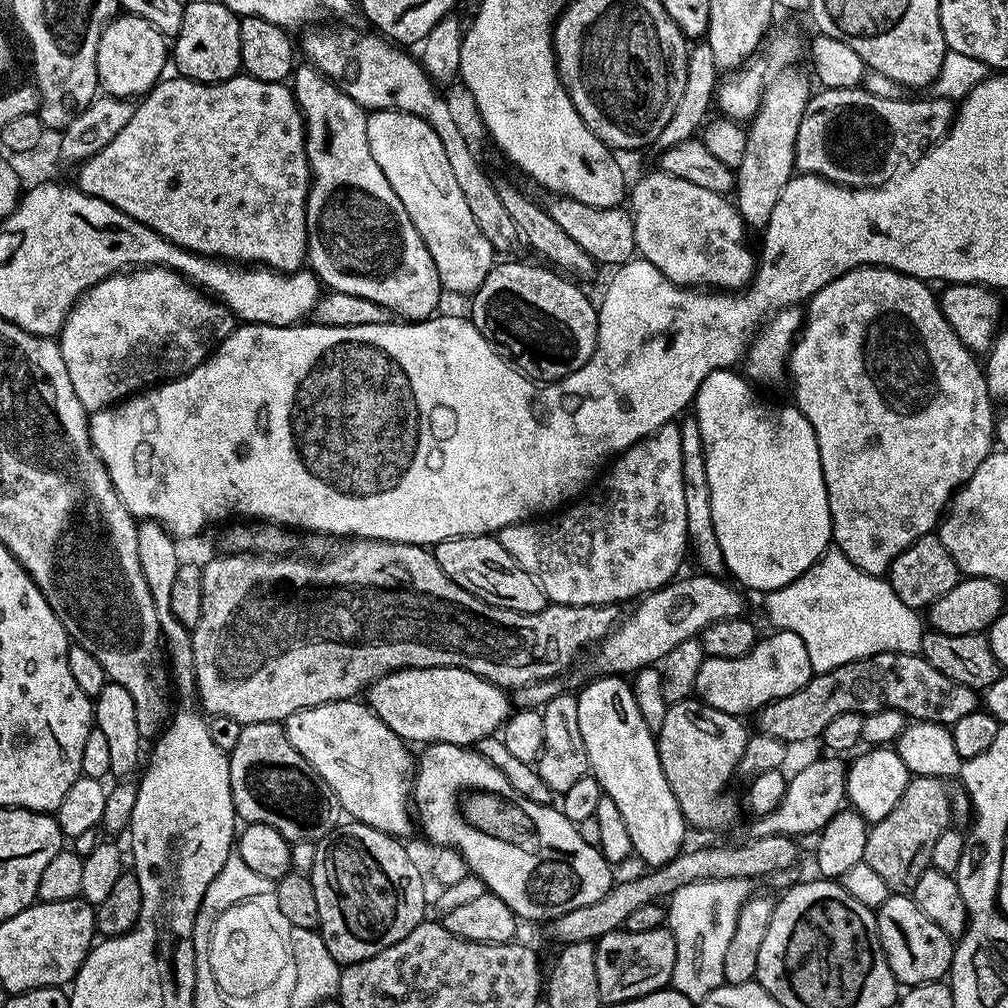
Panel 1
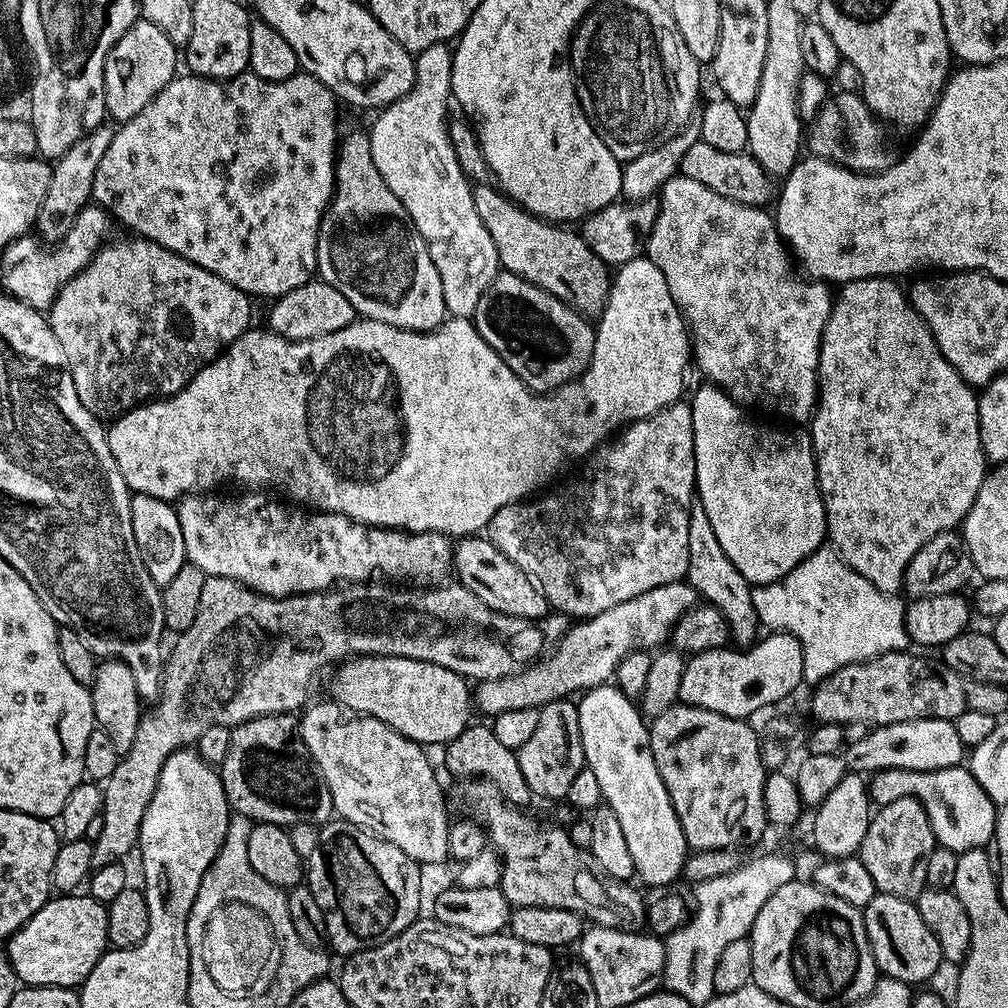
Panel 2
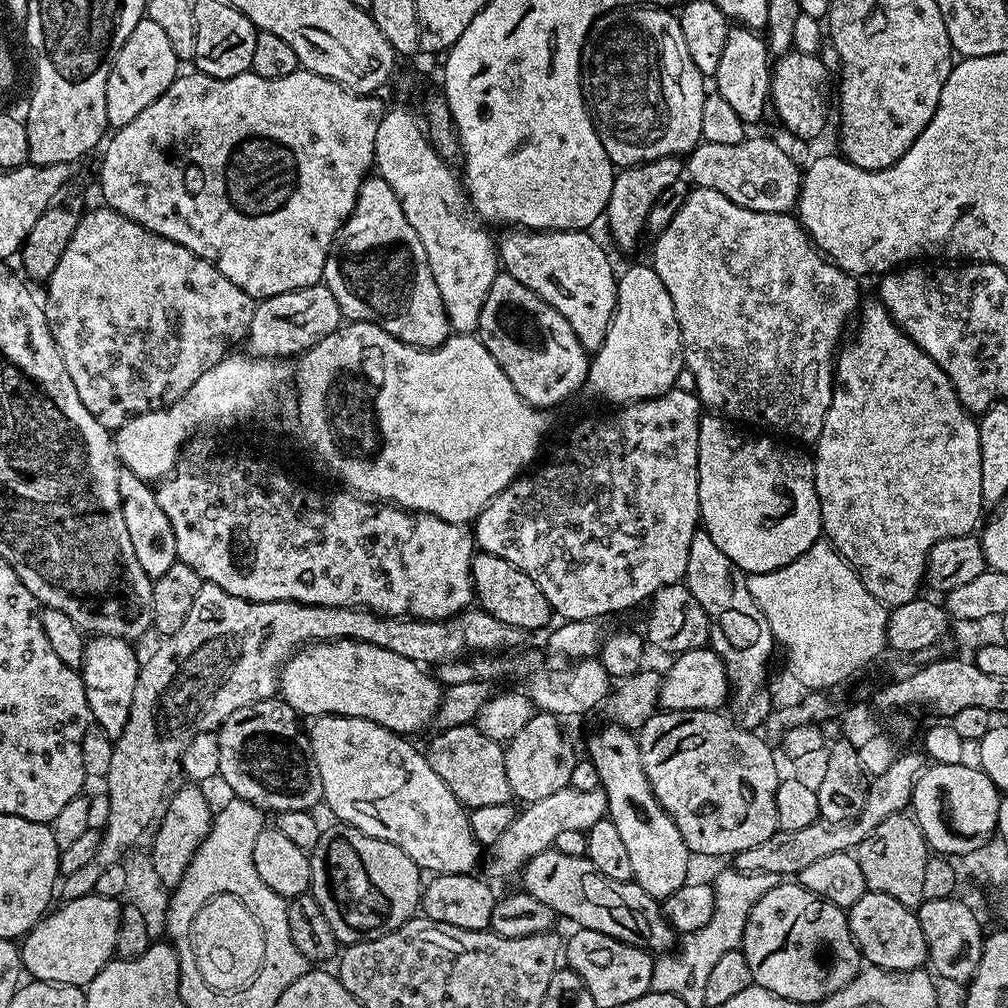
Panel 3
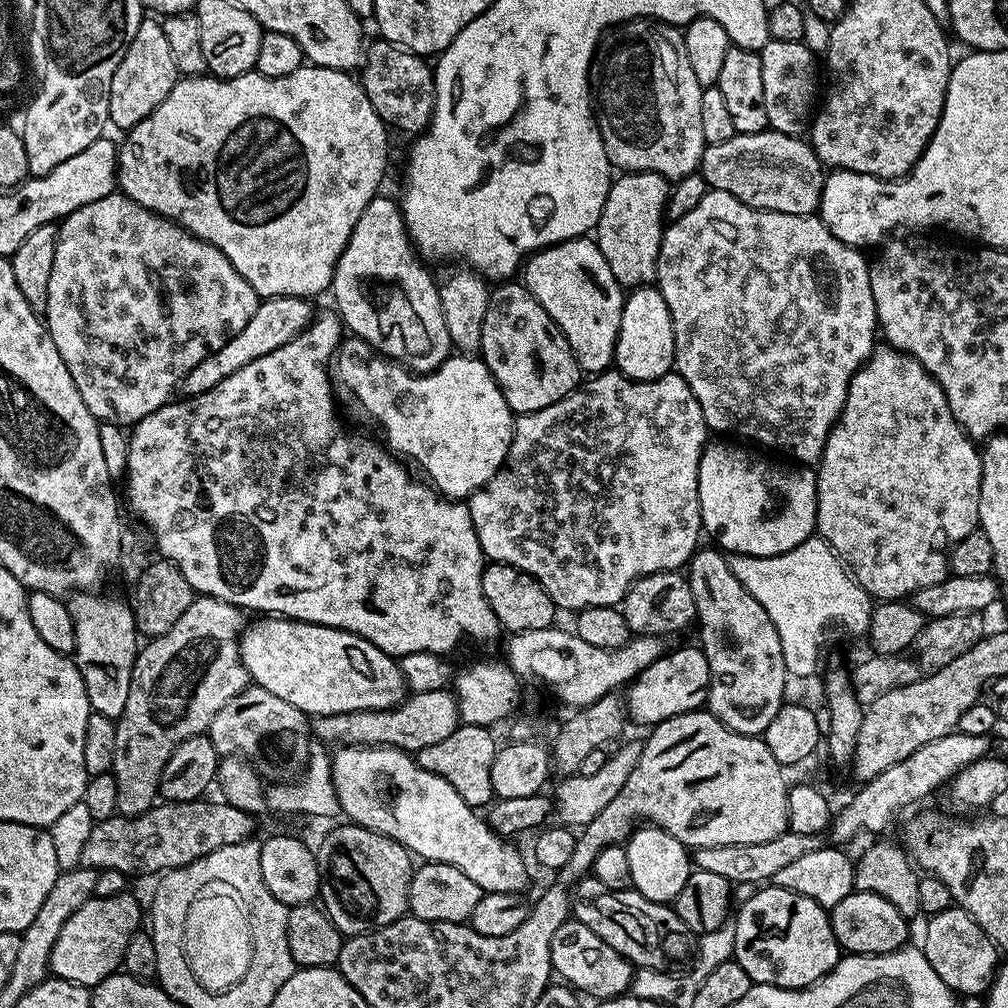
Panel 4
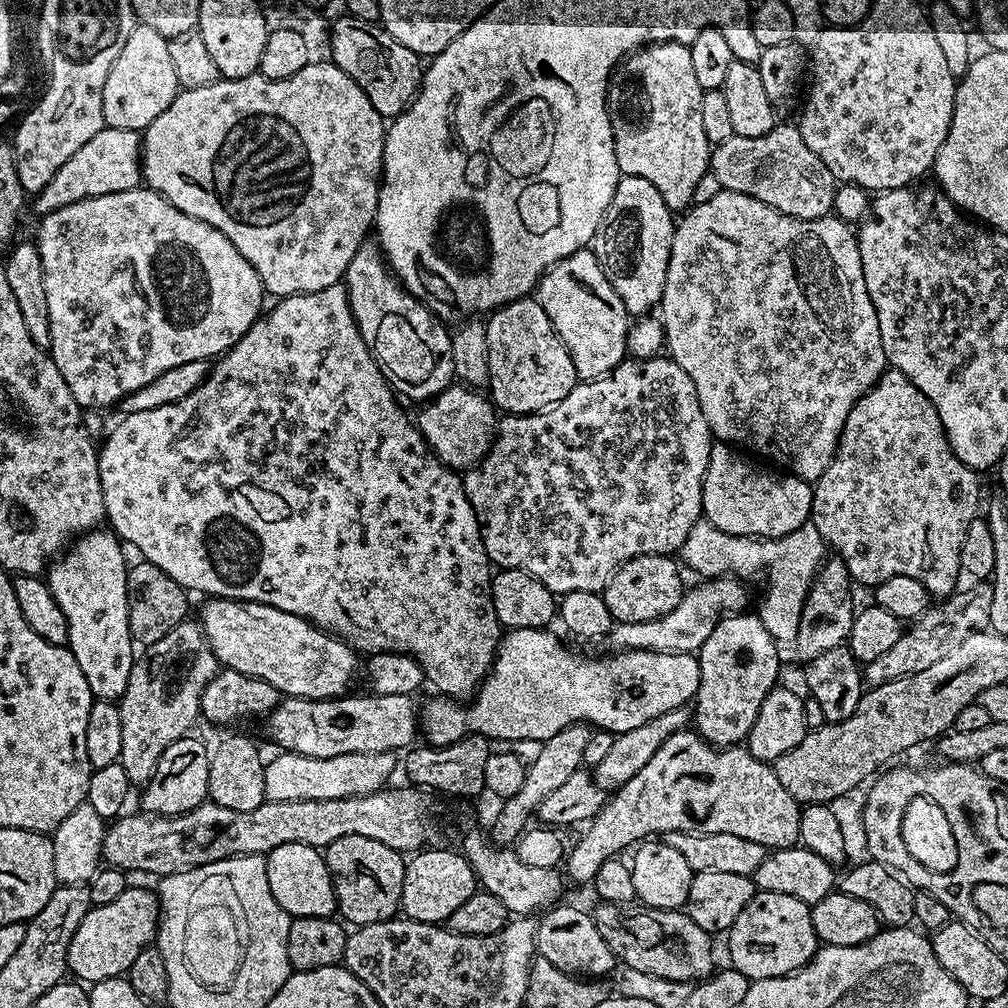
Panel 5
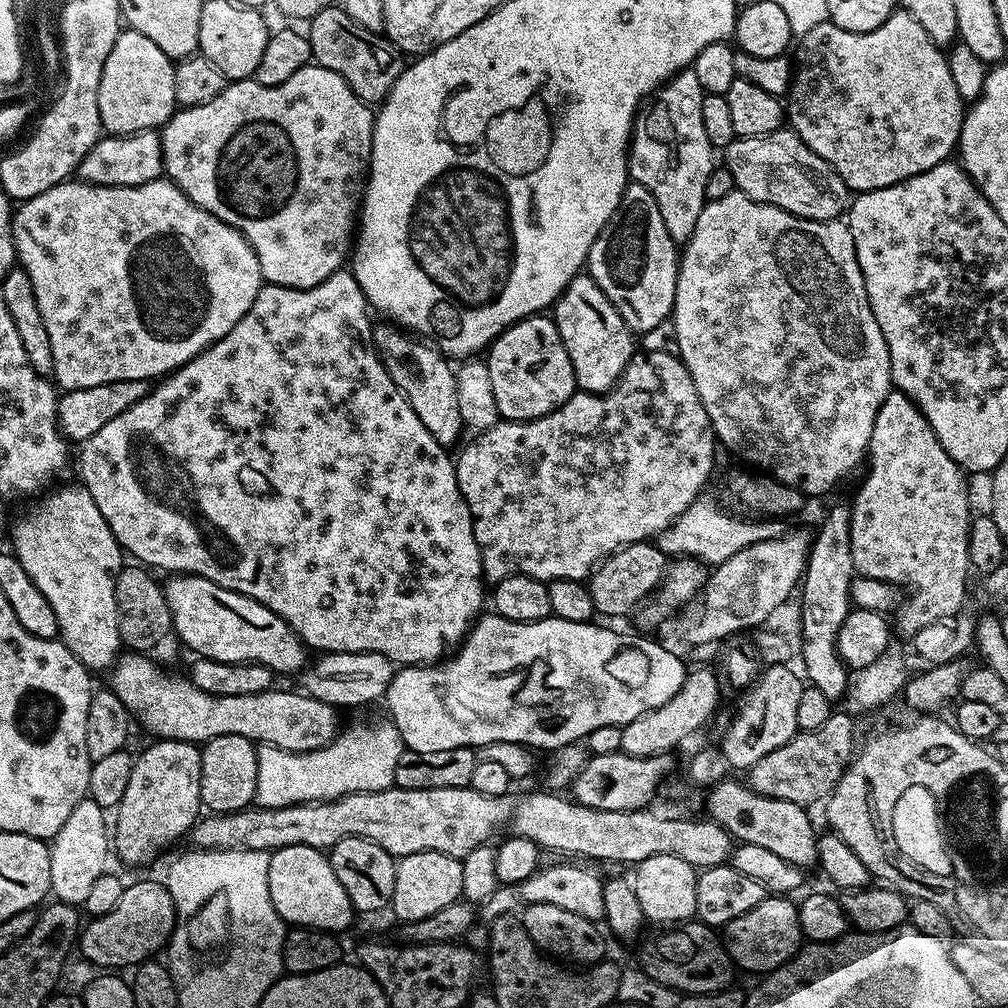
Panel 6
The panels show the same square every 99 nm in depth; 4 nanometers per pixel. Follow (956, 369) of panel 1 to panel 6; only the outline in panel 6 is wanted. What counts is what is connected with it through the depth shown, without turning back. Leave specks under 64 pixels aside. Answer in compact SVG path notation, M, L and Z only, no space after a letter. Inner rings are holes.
M899 390L889 392L886 402L882 402L882 406L874 418L874 430L870 434L866 464L869 464L869 468L868 473L864 476L864 485L857 490L856 501L851 501L850 504L852 510L850 542L852 543L852 553L854 554L854 566L859 575L878 578L882 582L890 582L906 593L906 599L894 613L894 628L899 635L901 632L907 638L913 638L924 626L930 626L931 623L938 622L939 619L945 619L947 616L954 617L964 608L964 595L968 592L968 572L970 573L968 562L970 515L968 516L968 484L964 481L966 476L957 464L952 461L950 454L946 454L946 450L942 450L942 446L938 442L930 422L926 422L926 418L918 410L918 406L905 392Z

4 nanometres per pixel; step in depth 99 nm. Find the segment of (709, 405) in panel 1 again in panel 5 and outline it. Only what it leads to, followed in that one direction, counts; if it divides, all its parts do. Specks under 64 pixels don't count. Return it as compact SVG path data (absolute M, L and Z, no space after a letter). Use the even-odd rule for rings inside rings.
M723 442L713 443L712 453L706 466L704 475L704 510L703 519L709 520L718 530L726 530L726 534L735 536L759 536L762 540L782 538L800 524L807 524L810 520L810 488L797 476L791 474L777 474L775 471L763 472L751 464L753 461L736 460L737 453L730 450Z

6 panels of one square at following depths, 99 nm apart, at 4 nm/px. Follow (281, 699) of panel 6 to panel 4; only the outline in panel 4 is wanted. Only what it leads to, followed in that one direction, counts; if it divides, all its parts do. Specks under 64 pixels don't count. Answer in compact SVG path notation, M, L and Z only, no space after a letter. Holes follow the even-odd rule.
M448 688L412 692L403 702L386 710L362 710L346 714L317 716L310 728L324 744L331 746L387 746L401 748L404 752L415 754L426 746L434 746L454 730L462 721L455 695Z

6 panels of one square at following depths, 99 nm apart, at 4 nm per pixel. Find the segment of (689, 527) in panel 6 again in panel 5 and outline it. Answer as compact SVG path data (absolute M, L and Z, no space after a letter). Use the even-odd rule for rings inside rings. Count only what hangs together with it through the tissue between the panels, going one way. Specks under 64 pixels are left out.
M701 518L690 530L690 534L686 534L686 542L680 547L678 556L683 567L687 571L689 568L697 572L700 578L727 577L731 574L741 581L749 582L763 572L768 575L768 585L764 588L764 601L760 604L758 615L766 630L770 630L774 638L774 650L778 650L778 658L783 665L796 660L798 622L802 618L802 606L816 571L826 559L824 548L824 535L811 522L800 524L798 530L782 538L762 540L759 536L726 534L726 530L718 530L718 526Z

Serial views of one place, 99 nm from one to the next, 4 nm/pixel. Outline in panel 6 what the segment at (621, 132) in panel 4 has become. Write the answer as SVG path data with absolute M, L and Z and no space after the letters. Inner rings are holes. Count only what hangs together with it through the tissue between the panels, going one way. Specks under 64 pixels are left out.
M690 70L676 73L655 93L652 108L645 107L637 115L628 149L627 175L654 194L662 223L680 246L694 234L694 226L698 226L698 214L702 214L706 203L706 178L710 178L714 167L714 149L702 127L705 95L698 74Z

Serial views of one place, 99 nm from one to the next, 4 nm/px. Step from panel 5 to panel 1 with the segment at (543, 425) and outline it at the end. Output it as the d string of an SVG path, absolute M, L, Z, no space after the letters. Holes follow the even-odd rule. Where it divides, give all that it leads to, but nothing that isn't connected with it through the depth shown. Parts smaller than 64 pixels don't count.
M679 423L664 424L654 430L654 434L619 453L607 465L603 475L575 503L563 507L545 520L512 524L501 528L496 537L503 549L539 582L551 603L620 606L623 600L635 601L664 587L679 573L676 571L680 568L680 559L684 552L686 556L690 544L686 526L686 497L682 491L682 434Z

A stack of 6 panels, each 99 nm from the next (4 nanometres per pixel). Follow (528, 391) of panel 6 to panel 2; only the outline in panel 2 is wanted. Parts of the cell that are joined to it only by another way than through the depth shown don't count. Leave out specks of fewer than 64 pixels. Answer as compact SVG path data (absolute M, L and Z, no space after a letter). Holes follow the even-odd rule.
M513 272L496 273L478 302L474 323L478 334L532 392L543 394L569 384L588 369L594 354L596 329L589 317Z

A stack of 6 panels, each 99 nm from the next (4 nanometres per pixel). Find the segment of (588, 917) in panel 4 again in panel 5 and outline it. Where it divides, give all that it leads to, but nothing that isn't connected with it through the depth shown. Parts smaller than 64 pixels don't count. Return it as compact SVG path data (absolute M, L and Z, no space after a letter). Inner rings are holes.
M597 903L594 919L598 934L616 955L623 967L642 970L658 978L692 984L706 979L714 971L712 965L713 937L698 922L689 918L687 911L670 908L637 907L637 912L622 910L619 904Z

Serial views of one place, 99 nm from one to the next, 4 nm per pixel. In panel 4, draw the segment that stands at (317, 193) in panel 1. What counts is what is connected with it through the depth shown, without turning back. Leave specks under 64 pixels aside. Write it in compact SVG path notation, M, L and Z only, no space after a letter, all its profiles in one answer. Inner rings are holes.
M377 194L370 206L362 210L362 218L358 218L358 226L354 226L354 234L350 234L342 258L338 258L330 296L336 299L335 311L355 339L371 344L389 360L404 365L409 372L433 372L453 351L450 330L446 330L446 318L442 314L440 289L437 281L432 281L431 274L424 269L425 261L418 255L412 237L408 235L401 205L384 195Z

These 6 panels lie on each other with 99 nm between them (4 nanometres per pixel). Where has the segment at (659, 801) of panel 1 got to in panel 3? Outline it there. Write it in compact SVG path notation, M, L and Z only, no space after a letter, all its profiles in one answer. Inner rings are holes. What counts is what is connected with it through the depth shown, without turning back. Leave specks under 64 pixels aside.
M611 723L607 727L589 738L586 752L587 759L598 766L600 787L608 799L607 819L618 826L618 834L622 834L622 842L626 842L632 880L642 886L646 894L657 898L669 896L683 884L689 883L688 847L686 842L682 842L682 834L678 834L678 826L674 826L658 798L654 798L654 790L650 790L650 782L642 770L639 739L618 724Z

